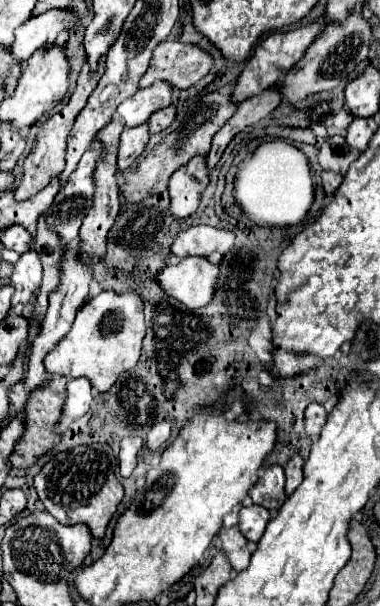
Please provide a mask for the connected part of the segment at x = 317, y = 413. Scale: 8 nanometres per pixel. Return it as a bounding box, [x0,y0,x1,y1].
[305,404,327,436]

